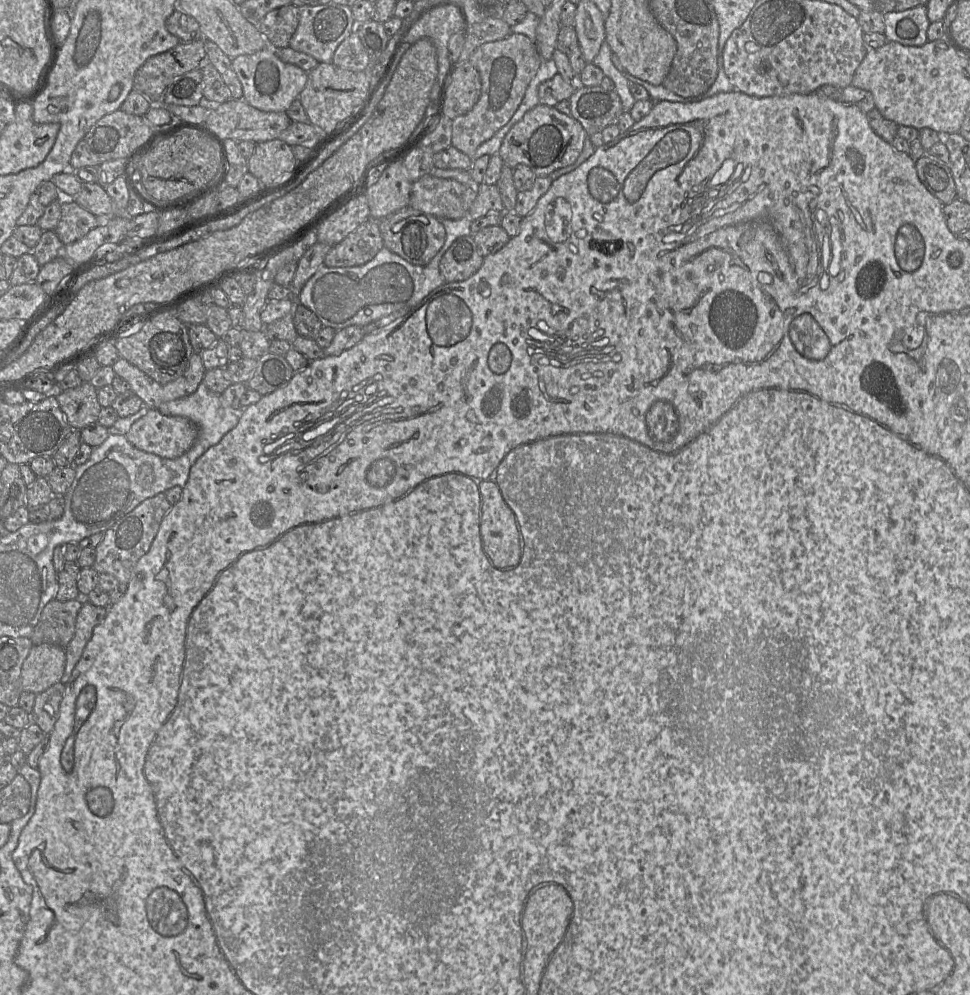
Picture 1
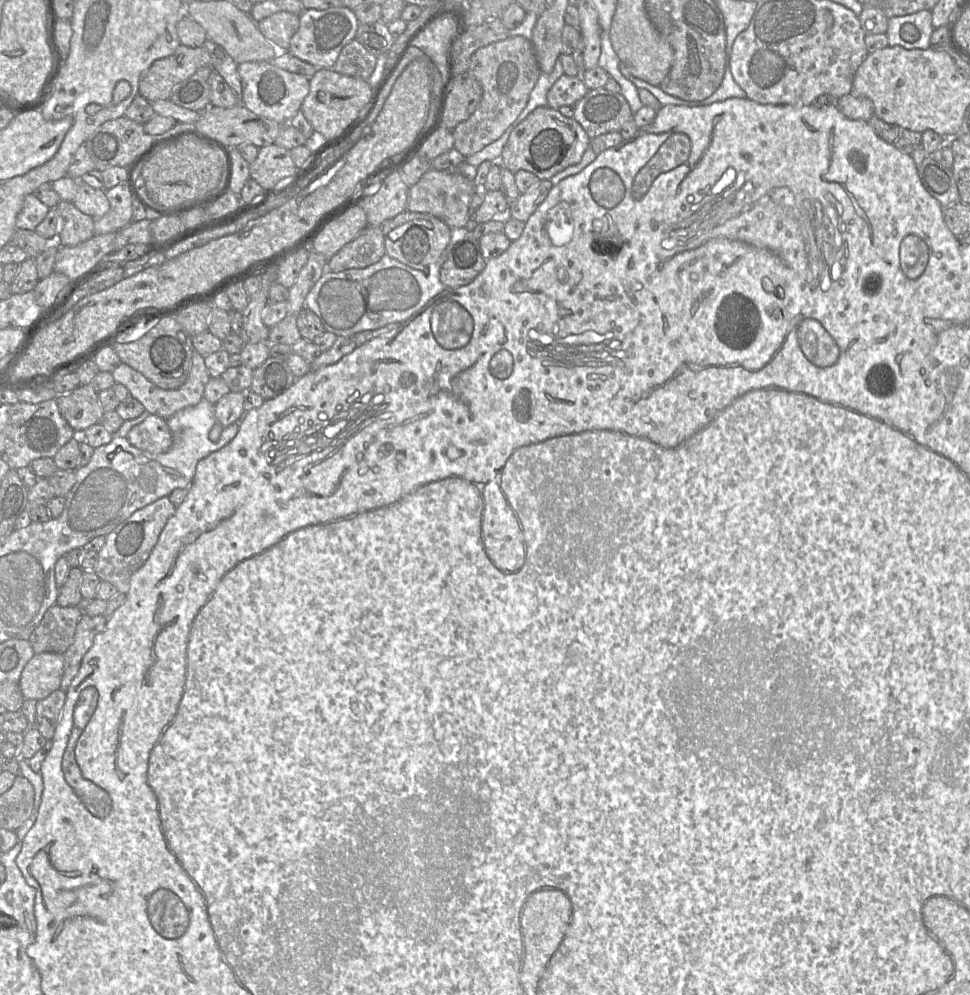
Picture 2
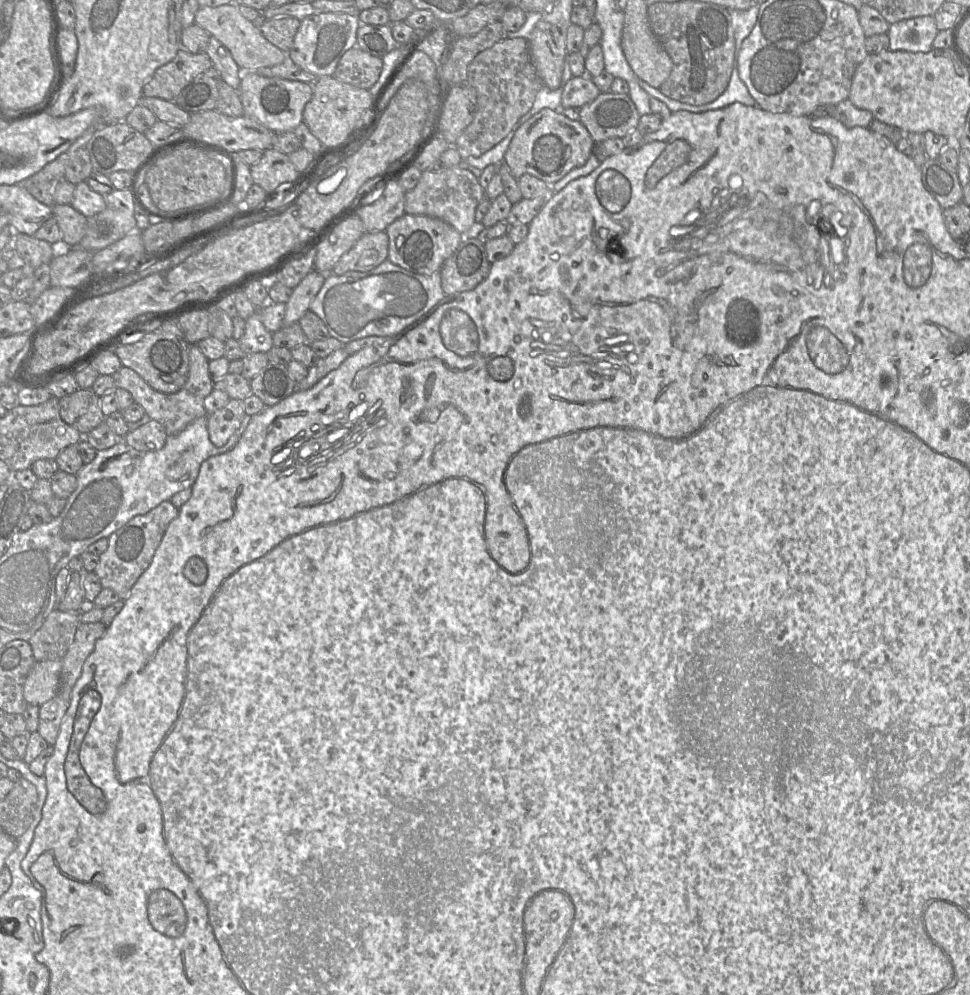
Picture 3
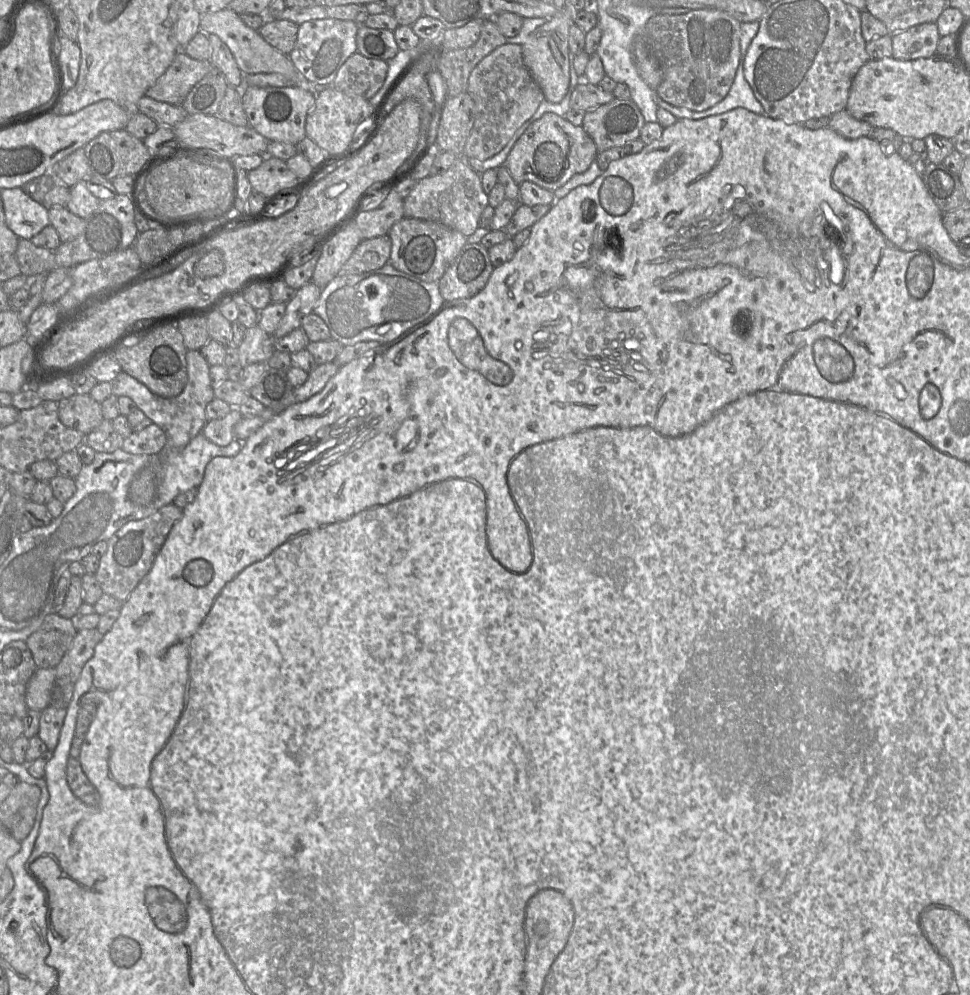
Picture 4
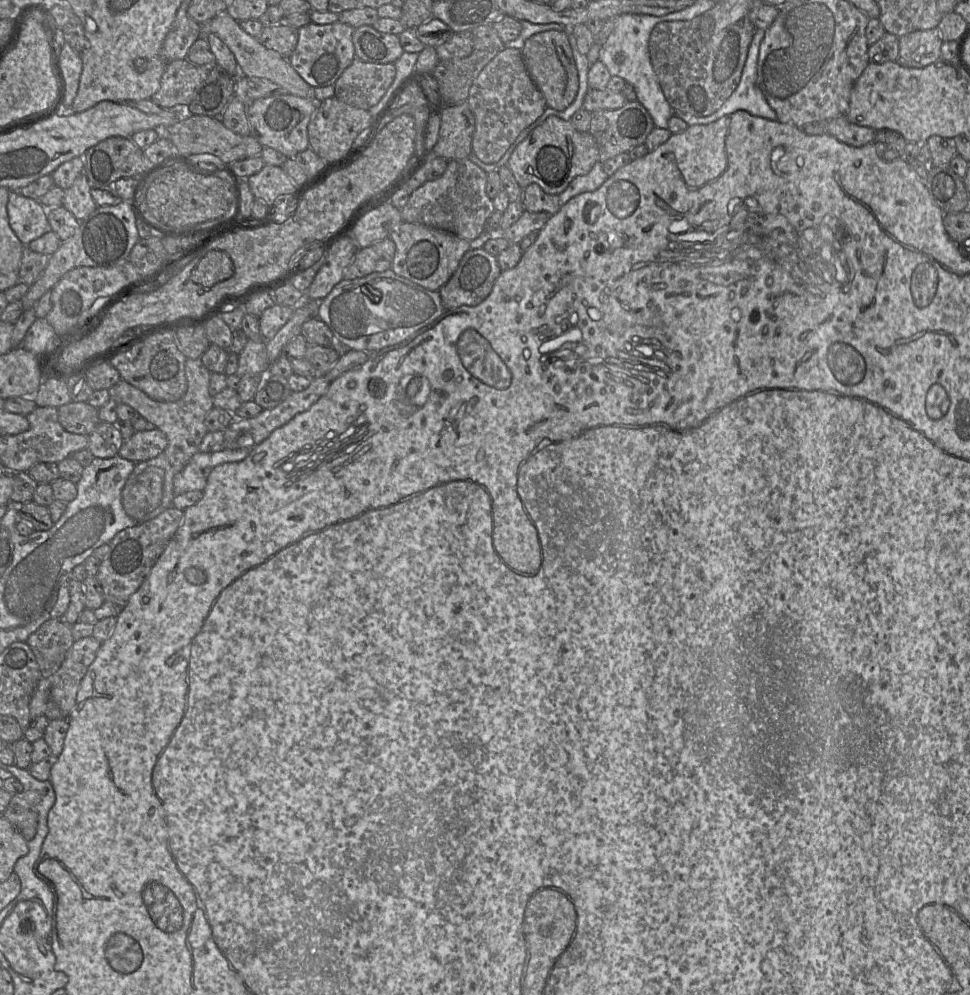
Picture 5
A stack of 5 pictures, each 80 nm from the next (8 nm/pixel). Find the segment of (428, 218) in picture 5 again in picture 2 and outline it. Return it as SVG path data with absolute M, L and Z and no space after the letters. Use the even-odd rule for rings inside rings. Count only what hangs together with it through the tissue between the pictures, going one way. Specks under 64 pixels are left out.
M430 168L416 184L409 187L407 210L431 214L450 228L465 227L469 220L469 205L476 191L475 183L462 174Z

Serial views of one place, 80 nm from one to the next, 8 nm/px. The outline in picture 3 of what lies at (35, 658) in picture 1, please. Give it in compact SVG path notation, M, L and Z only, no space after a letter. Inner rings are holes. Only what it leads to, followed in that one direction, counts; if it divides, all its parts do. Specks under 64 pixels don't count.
M62 660L35 662L24 683L25 701L41 706L56 696L61 668Z

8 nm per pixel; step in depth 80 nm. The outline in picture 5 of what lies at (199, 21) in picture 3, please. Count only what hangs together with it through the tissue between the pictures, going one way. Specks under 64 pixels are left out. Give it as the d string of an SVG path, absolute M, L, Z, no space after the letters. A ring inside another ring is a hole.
M227 12L217 15L202 26L202 35L216 34L232 51L239 65L240 73L248 77L268 79L281 86L288 94L301 98L315 100L314 88L296 72L289 59L282 57L278 52L266 48L259 39L246 33L240 23Z

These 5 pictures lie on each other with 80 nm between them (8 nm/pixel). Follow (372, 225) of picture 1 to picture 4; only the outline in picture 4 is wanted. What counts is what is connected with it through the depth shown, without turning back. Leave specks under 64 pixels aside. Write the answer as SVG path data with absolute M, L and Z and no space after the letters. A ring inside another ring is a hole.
M387 234L363 239L341 267L337 276L362 274L380 269L388 262L390 253L391 239Z

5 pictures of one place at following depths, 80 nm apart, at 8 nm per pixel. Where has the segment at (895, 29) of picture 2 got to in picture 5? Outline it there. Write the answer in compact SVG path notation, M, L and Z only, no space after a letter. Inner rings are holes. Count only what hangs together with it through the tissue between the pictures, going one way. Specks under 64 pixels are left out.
M938 28L919 30L899 37L897 63L904 67L923 68L941 59L941 38Z

